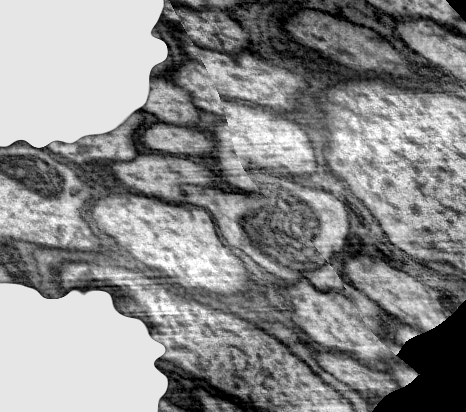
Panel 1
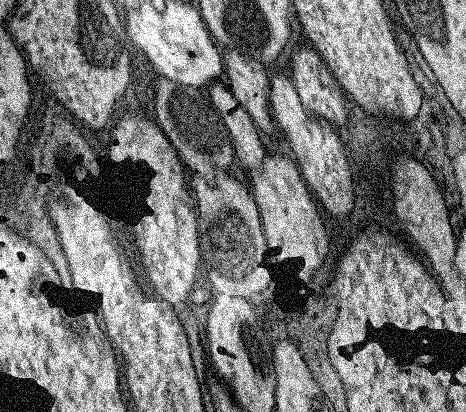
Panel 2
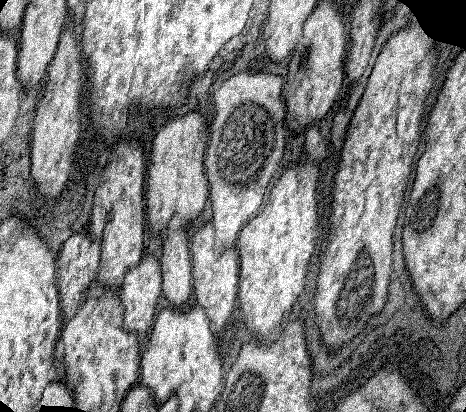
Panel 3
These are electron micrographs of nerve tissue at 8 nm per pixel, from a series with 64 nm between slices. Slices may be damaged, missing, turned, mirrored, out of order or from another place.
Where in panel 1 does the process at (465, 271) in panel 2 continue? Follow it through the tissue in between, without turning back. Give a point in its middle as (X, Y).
(457, 56)

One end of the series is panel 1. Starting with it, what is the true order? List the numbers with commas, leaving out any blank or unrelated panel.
1, 3, 2

